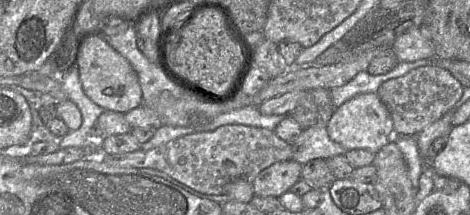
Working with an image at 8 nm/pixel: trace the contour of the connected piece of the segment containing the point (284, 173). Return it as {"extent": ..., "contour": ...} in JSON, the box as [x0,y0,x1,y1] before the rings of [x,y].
{"extent":[253,160,301,197],"contour":[[[288,160],[274,163],[262,170],[253,180],[254,195],[280,197],[301,178],[300,163]]]}

